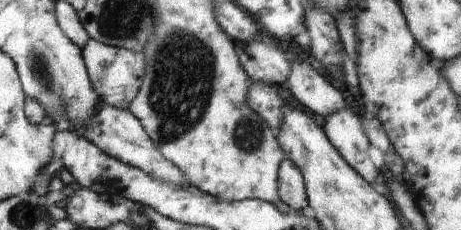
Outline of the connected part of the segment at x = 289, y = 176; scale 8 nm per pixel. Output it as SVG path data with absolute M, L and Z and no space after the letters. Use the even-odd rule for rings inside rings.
M289 157L278 171L279 199L295 212L308 211L309 202L301 170Z

